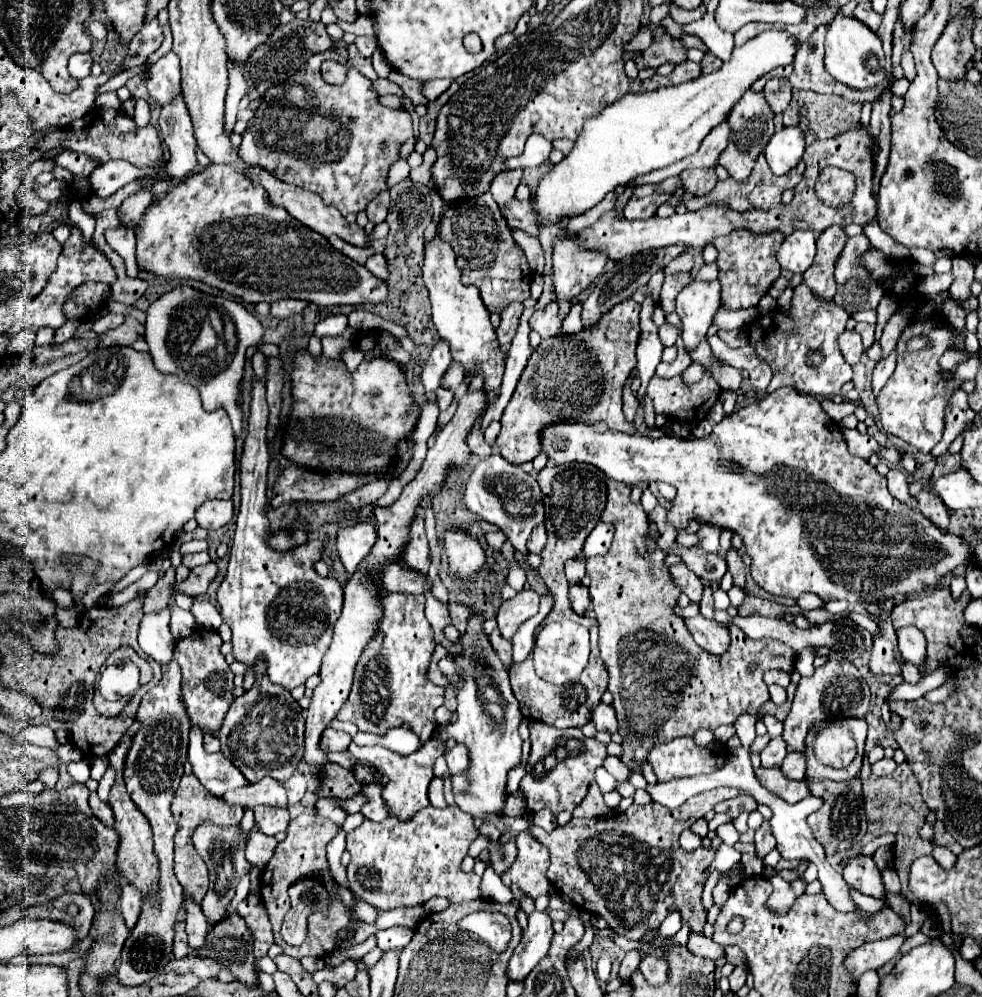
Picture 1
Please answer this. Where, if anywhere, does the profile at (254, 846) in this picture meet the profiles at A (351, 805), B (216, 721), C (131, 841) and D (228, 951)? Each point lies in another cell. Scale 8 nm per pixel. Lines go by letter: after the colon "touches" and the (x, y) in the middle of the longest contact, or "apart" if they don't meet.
A: apart
B: apart
C: apart
D: apart

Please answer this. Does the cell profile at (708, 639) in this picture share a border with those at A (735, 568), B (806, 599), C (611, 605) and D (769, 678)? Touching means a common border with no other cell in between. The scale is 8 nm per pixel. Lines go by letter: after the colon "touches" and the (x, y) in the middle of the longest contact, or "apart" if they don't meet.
A: apart
B: apart
C: touches (701, 646)
D: apart

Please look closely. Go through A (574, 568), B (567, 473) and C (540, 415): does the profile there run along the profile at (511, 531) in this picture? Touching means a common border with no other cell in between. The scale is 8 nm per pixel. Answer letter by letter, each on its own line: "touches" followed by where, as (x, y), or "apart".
A: apart
B: touches (542, 499)
C: touches (505, 458)

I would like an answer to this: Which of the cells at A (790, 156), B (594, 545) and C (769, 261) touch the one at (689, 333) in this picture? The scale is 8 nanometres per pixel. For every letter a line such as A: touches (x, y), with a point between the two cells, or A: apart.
A: apart
B: apart
C: touches (720, 290)

